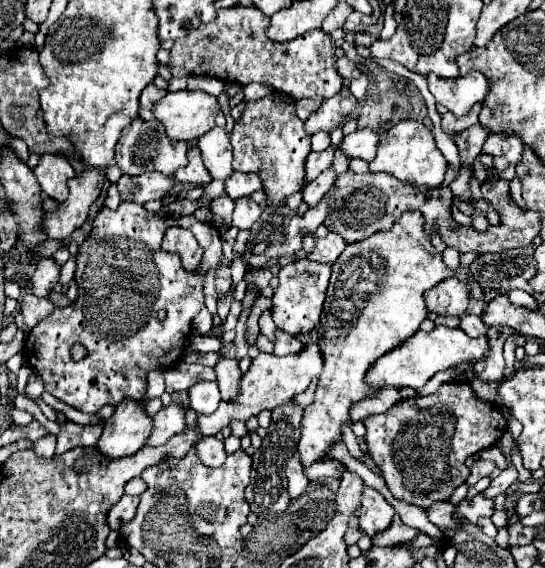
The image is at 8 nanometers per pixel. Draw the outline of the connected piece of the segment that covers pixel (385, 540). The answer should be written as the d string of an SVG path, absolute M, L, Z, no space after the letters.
M395 514L391 526L389 526L383 534L377 534L377 536L373 538L373 546L385 548L385 546L401 546L401 544L409 544L409 542L415 540L417 534L419 534L419 532L417 532L415 528L405 526L405 524L401 522L401 518Z

